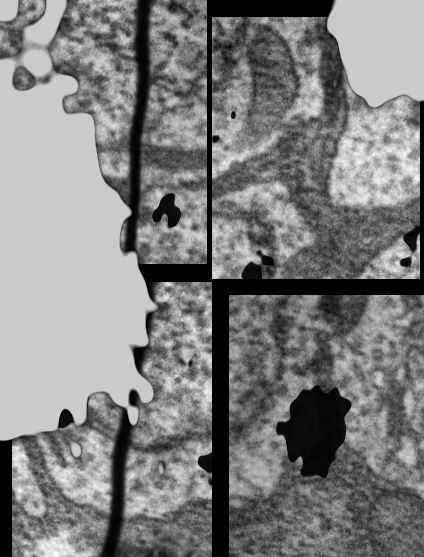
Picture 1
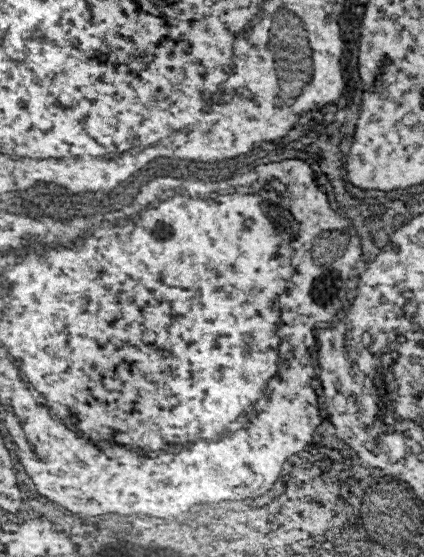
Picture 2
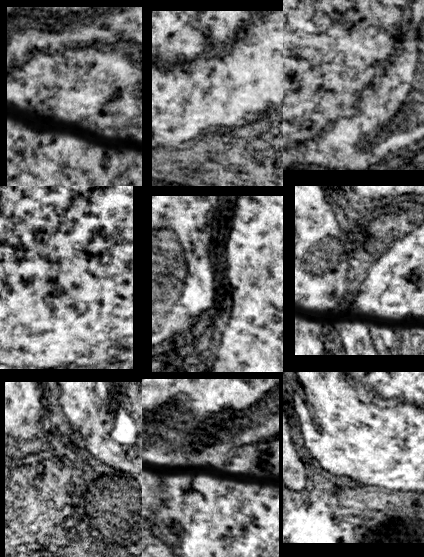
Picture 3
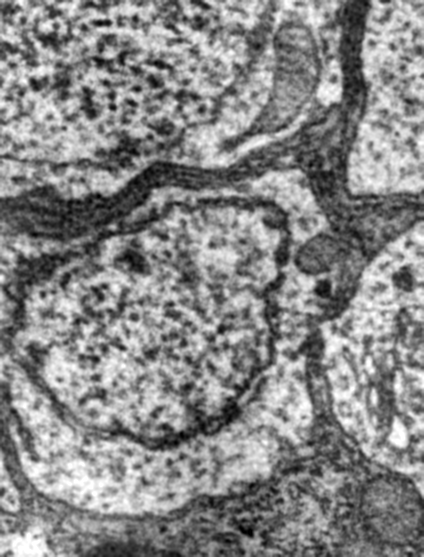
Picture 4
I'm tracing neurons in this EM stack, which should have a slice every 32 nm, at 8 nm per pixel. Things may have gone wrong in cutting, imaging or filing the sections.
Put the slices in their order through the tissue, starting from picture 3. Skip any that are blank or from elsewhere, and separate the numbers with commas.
3, 4, 1, 2

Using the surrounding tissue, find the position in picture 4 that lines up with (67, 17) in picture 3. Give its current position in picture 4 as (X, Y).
(206, 177)

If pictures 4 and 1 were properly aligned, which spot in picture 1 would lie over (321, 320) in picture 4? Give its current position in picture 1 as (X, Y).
(329, 335)

